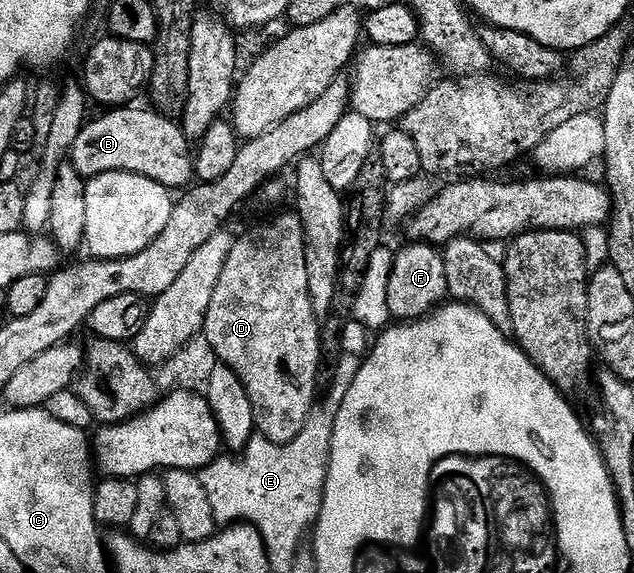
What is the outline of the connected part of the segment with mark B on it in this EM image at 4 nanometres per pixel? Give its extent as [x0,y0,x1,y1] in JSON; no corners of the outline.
[68,105,192,189]

